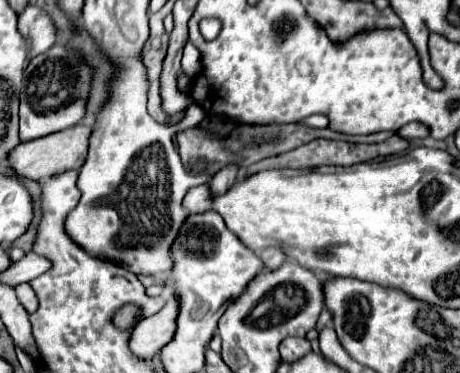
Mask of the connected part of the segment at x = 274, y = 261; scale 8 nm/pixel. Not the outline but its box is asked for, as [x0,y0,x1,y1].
[258,247,286,271]

